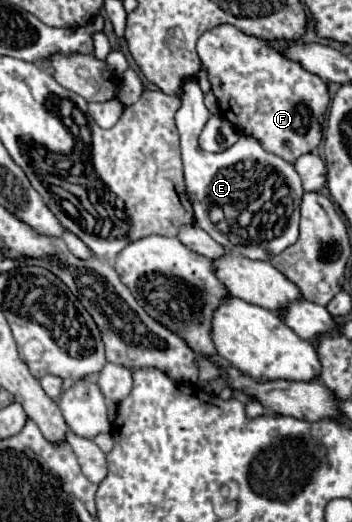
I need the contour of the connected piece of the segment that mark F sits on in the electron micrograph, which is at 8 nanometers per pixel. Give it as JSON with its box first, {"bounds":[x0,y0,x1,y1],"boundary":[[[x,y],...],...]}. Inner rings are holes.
{"bounds":[197,26,331,164],"boundary":[[[217,26],[213,30],[207,30],[197,42],[197,54],[203,62],[203,68],[207,70],[211,92],[219,102],[219,112],[237,128],[237,132],[253,136],[261,142],[265,152],[285,158],[291,164],[299,156],[319,146],[323,138],[321,118],[331,102],[327,84],[319,76],[309,74],[297,62],[281,58],[281,54],[277,54],[265,40],[241,34],[239,30],[233,30],[233,26]]]}

